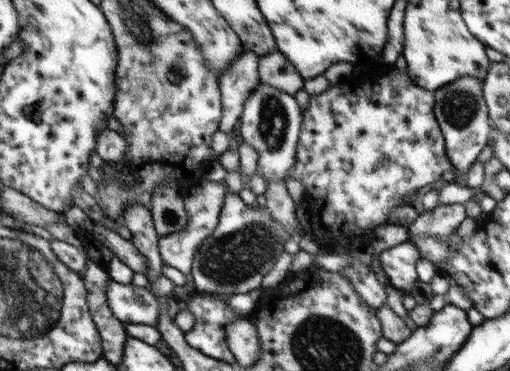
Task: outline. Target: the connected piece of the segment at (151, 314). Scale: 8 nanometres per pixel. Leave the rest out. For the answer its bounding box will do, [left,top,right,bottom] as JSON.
[106,281,161,328]

